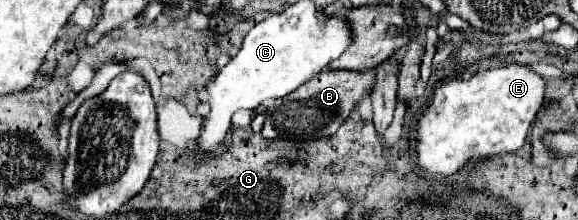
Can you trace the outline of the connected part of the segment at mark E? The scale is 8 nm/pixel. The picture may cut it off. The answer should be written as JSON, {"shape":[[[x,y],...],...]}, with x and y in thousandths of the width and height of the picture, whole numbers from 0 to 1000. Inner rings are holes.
{"shape":[[[865,291],[858,309],[820,336],[813,364],[779,364],[754,400],[754,427],[730,518],[720,582],[720,691],[723,755],[740,791],[779,800],[792,782],[813,718],[844,718],[875,691],[896,691],[913,618],[913,591],[941,482],[941,409],[945,382],[931,327],[903,291]]]}

